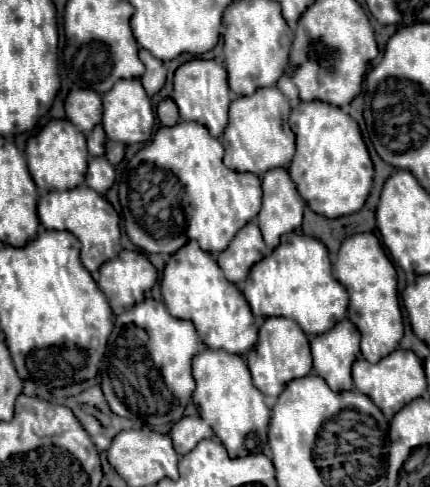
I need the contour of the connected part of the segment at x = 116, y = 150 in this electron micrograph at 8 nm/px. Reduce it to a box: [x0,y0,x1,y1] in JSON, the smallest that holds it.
[105,141,125,165]

